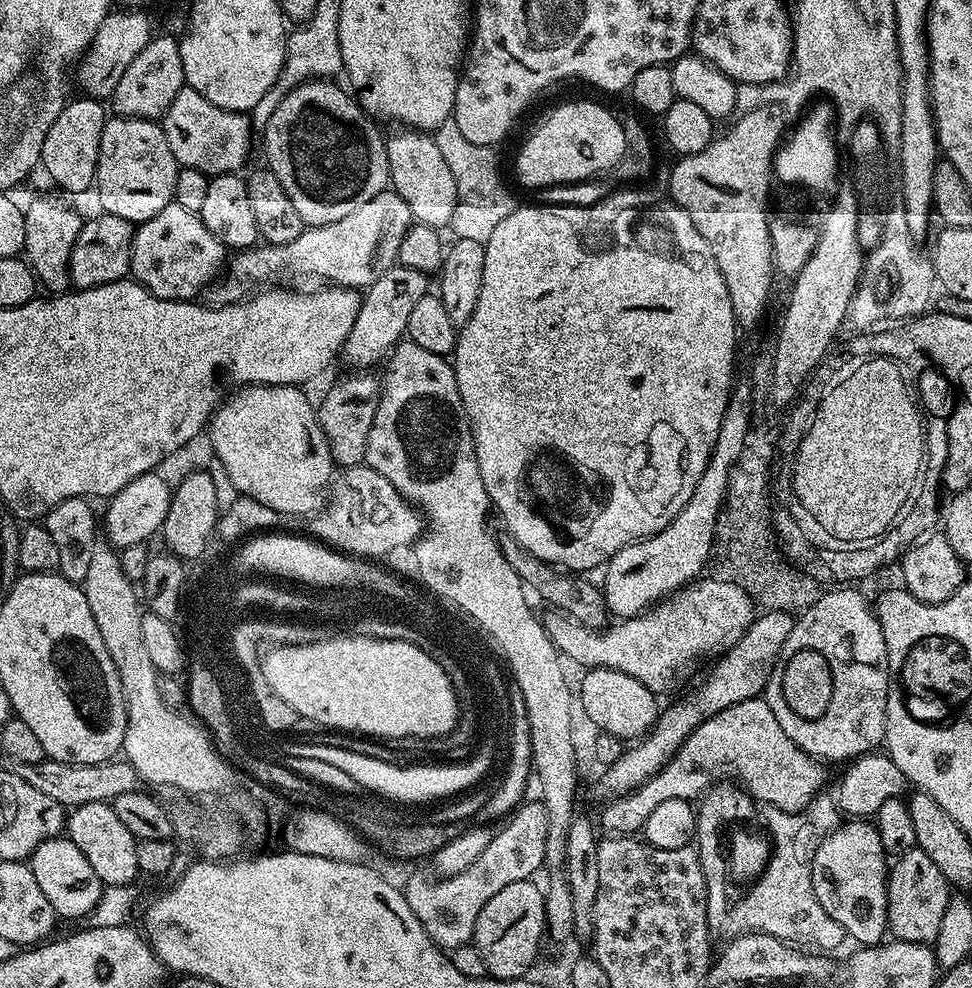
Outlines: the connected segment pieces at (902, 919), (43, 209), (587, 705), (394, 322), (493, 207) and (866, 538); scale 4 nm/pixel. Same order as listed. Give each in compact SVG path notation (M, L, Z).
M920 848L895 857L888 874L888 932L897 940L931 945L938 934L950 895L947 878Z
M40 196L37 200L32 200L24 208L24 221L26 222L26 242L22 253L23 259L28 261L32 267L33 274L36 275L37 281L44 284L52 294L63 294L69 291L72 284L72 275L68 267L70 266L70 254L74 250L74 242L82 230L85 217L79 216L70 205L64 200L59 200L56 196Z
M589 668L583 673L578 688L578 704L584 707L590 723L601 733L615 736L620 742L632 742L649 733L656 723L657 693L652 692L638 678L609 668Z
M393 266L382 274L363 293L358 310L358 318L354 322L354 330L346 338L342 349L342 360L349 364L352 370L368 370L385 359L392 349L405 339L410 313L423 296L429 295L429 273L419 272Z
M452 117L445 119L435 129L433 140L454 177L456 208L451 223L452 230L456 232L454 234L458 238L480 243L488 241L498 222L502 222L502 218L510 218L514 207L512 192L500 177L500 164L496 161L495 151L489 145L467 141Z
M887 356L864 358L857 364L845 380L821 395L810 430L791 461L792 492L800 503L795 509L796 521L819 548L848 550L848 538L852 538L852 550L862 550L886 535L907 509L924 464L926 424L920 421L917 401L908 393L901 365Z

